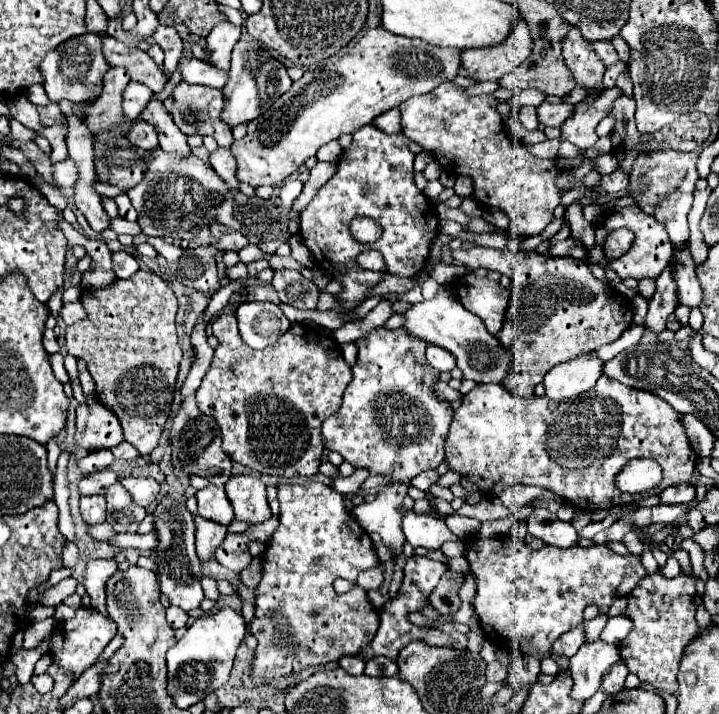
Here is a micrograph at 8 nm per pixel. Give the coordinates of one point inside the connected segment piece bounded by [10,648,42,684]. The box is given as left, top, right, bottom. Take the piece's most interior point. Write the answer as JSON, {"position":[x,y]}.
{"position":[25,659]}

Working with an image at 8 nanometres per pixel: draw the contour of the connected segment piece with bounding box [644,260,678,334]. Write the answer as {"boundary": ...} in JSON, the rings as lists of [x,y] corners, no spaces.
{"boundary":[[[670,260],[664,274],[656,278],[656,294],[650,300],[650,310],[644,328],[656,334],[666,330],[666,318],[674,312],[676,306],[678,306],[678,294],[676,294],[676,280],[672,278],[672,260]]]}

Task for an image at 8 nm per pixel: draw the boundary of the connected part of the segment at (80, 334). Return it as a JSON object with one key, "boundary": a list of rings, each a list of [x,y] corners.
{"boundary":[[[138,270],[128,280],[114,280],[108,288],[86,288],[80,302],[86,310],[86,318],[66,328],[66,350],[88,364],[96,382],[96,396],[120,420],[126,442],[130,442],[140,454],[150,454],[158,446],[158,438],[170,414],[178,364],[182,358],[174,326],[178,300],[160,276]]]}

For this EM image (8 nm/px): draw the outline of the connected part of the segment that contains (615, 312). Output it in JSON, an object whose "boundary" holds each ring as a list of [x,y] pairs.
{"boundary":[[[474,246],[472,250],[454,250],[452,258],[472,270],[488,268],[512,274],[514,278],[508,318],[498,338],[514,352],[514,362],[504,386],[518,398],[534,396],[536,384],[540,384],[544,374],[556,364],[568,362],[584,352],[598,350],[604,344],[612,344],[632,324],[632,302],[624,296],[620,298],[612,286],[598,280],[584,260],[524,250],[492,250],[482,246]]]}

